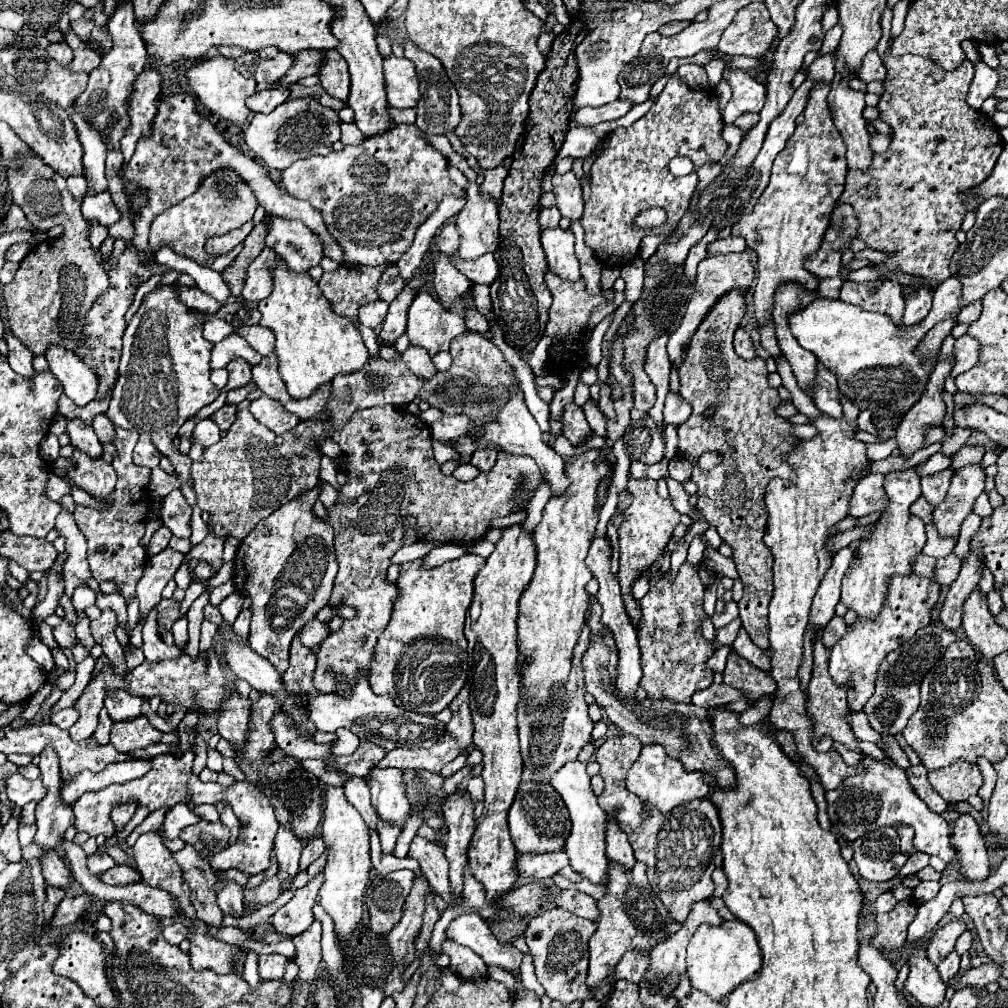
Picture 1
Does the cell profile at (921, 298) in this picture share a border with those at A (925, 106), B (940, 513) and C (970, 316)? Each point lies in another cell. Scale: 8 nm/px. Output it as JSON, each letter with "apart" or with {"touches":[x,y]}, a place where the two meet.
{"A":{"touches":[928,286]},"B":"apart","C":"apart"}

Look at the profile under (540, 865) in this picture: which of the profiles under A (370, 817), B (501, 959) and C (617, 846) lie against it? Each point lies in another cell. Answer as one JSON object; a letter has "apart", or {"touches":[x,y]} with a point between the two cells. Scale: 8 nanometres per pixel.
{"A":"apart","B":"apart","C":"apart"}

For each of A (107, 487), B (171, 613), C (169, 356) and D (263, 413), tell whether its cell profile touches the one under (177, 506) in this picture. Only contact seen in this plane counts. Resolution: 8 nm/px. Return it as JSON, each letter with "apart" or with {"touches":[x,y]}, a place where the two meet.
{"A":"apart","B":"apart","C":{"touches":[171,491]},"D":"apart"}

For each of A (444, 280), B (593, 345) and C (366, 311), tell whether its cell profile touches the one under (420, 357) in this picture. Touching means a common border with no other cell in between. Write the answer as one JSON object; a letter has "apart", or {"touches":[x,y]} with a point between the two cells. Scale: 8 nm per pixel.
{"A":"apart","B":"apart","C":"apart"}

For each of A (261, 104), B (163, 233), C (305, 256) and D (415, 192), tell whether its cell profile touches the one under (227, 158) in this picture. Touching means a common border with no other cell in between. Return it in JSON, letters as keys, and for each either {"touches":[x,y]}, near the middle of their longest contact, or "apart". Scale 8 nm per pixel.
{"A":"apart","B":{"touches":[194,192]},"C":{"touches":[306,227]},"D":{"touches":[322,217]}}

